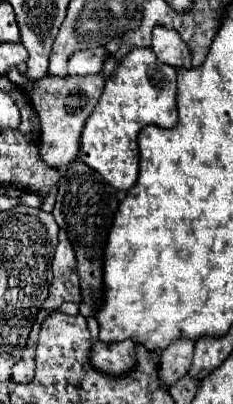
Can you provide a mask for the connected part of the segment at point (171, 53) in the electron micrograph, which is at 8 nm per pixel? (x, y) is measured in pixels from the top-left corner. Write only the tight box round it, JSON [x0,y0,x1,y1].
[151,25,191,67]

